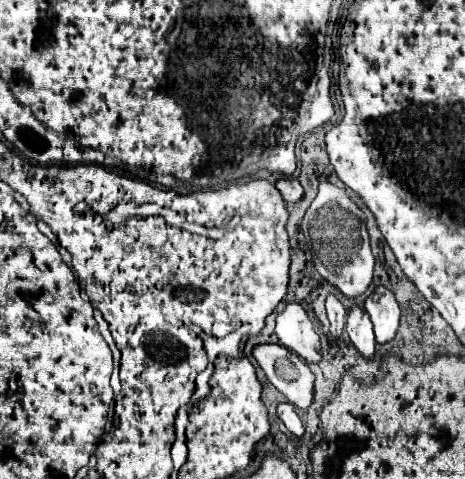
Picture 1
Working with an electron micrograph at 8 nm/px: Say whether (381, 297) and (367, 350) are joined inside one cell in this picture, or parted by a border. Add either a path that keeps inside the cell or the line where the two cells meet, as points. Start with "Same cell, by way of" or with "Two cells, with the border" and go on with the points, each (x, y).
Two cells, with the border (363, 306), (366, 309), (367, 315), (370, 317), (371, 323), (373, 324), (375, 339), (377, 343)

